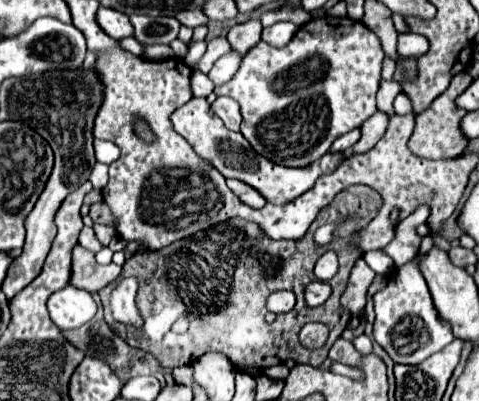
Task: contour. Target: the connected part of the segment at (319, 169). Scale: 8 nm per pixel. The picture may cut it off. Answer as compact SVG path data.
M193 98L187 102L187 106L181 106L173 112L171 116L175 130L189 140L189 144L193 146L193 150L211 166L215 166L227 180L227 186L231 188L231 192L245 204L249 204L251 208L263 208L267 204L267 200L271 204L287 204L291 200L295 200L297 196L301 196L303 192L307 192L321 174L335 170L341 162L343 162L343 154L341 152L329 152L323 158L319 158L319 162L311 164L311 166L303 166L303 168L285 168L279 164L269 162L267 158L259 156L251 144L243 138L241 132L231 132L229 128L225 128L225 124L221 122L221 118L215 116L215 112L211 110L209 102L205 98Z

